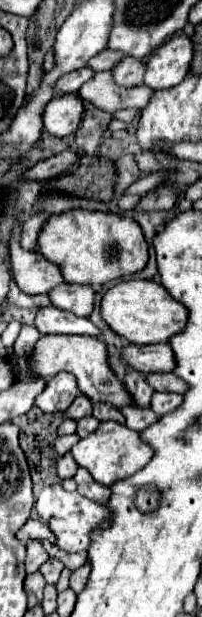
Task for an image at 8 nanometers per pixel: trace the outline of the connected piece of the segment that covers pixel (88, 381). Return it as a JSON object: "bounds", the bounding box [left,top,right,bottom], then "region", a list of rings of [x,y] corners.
{"bounds":[30,335,132,407],"region":[[[42,335],[30,353],[30,367],[44,379],[54,377],[58,371],[76,375],[78,389],[92,399],[92,403],[110,403],[112,407],[132,405],[124,385],[114,377],[106,363],[106,345],[94,337],[82,335]]]}

